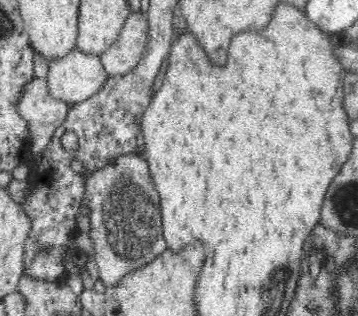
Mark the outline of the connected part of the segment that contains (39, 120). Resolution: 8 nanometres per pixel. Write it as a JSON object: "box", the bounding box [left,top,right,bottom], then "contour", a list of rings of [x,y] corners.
{"box":[17,77,68,159],"contour":[[[34,77],[23,85],[17,112],[29,130],[30,158],[38,159],[46,150],[54,132],[66,119],[67,111],[68,104],[50,94],[46,80]]]}

